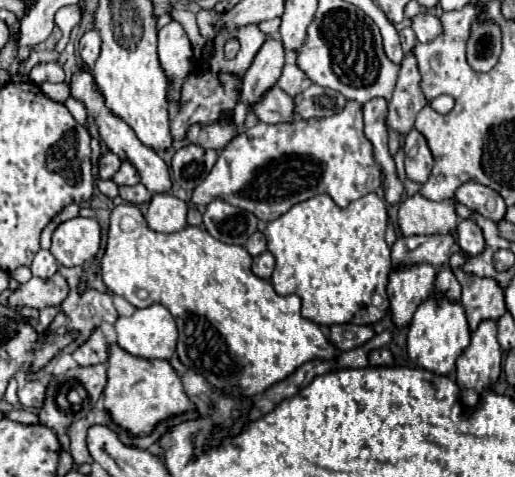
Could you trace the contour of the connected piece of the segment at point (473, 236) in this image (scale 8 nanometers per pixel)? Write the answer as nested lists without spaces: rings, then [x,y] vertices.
[[[463,219],[457,225],[457,245],[469,253],[469,255],[479,255],[485,247],[483,231],[477,227],[473,219]]]

